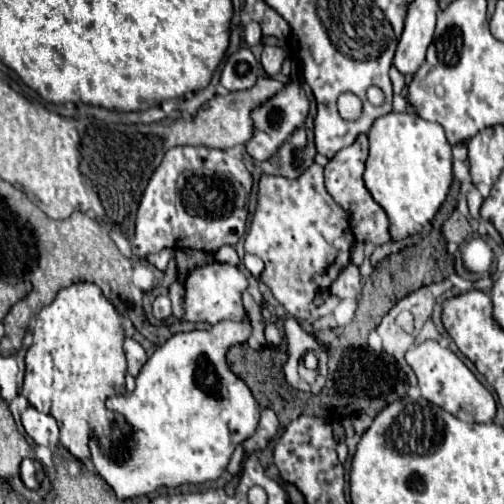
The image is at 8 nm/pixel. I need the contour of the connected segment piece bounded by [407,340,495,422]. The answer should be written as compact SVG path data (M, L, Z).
M425 340L407 352L407 362L415 370L423 398L441 406L449 414L465 422L491 422L495 418L495 398L493 394L475 378L475 374L463 364L463 360L451 352L447 346Z

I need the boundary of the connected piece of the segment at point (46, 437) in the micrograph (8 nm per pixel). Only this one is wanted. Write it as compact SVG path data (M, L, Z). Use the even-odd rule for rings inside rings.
M29 406L23 414L21 414L25 432L33 438L35 444L39 446L47 446L49 450L55 450L59 444L59 428L53 416L43 414L39 410L35 410L33 406Z

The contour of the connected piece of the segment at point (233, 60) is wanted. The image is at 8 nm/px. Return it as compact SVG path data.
M239 48L235 54L231 54L223 66L221 72L221 86L225 86L229 92L235 90L247 90L255 84L257 76L261 74L259 60L251 54L249 48Z

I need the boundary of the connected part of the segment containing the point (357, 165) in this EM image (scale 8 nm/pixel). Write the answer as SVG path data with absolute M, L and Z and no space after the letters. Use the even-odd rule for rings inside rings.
M359 134L351 146L339 150L327 162L327 166L325 166L325 188L341 208L351 212L349 222L351 222L355 238L359 238L359 242L373 242L379 246L379 244L389 242L389 224L387 224L387 216L383 212L383 208L371 198L369 190L363 184L363 168L365 168L367 154L369 154L367 134Z

